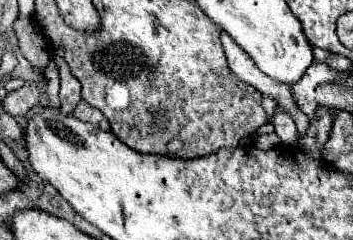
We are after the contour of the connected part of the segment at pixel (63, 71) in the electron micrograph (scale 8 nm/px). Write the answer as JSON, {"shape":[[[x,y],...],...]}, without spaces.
{"shape":[[[53,58],[59,64],[59,76],[61,76],[61,90],[59,90],[59,100],[61,100],[61,112],[71,114],[73,106],[81,100],[81,84],[71,76],[67,64],[61,58]]]}

